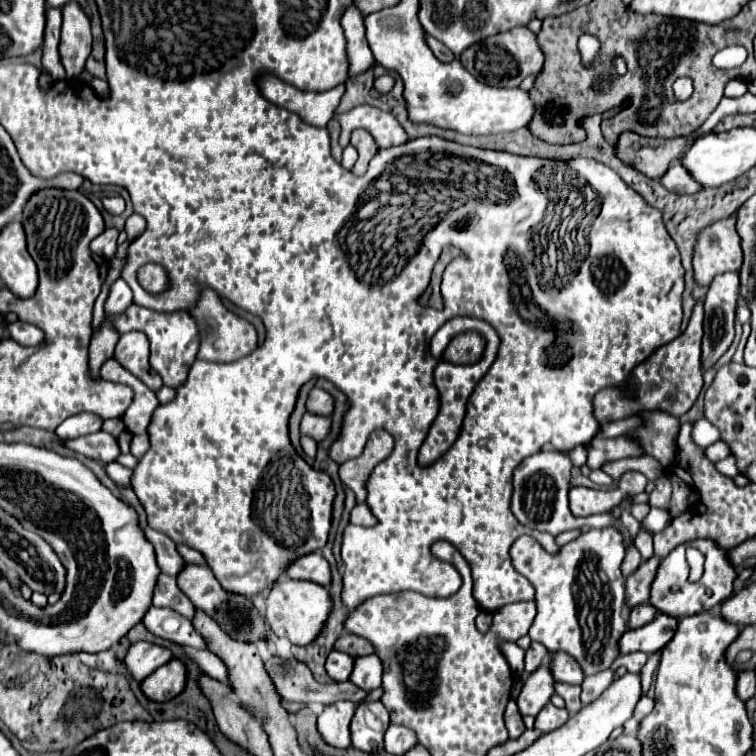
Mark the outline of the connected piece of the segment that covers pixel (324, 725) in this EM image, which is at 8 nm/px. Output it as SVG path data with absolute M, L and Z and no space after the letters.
M336 702L324 708L318 716L318 732L322 734L324 742L334 748L348 748L350 746L350 720L354 716L356 704L354 702Z

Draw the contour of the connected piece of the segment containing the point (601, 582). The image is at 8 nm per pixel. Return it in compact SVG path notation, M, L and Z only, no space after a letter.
M616 526L602 530L588 530L572 542L564 544L556 554L548 554L530 536L520 536L510 548L514 568L524 574L536 588L536 618L530 626L530 638L544 644L550 652L562 650L576 658L586 676L608 668L618 658L618 638L626 630L626 620L622 616L624 606L624 576L620 564L624 558L624 536Z

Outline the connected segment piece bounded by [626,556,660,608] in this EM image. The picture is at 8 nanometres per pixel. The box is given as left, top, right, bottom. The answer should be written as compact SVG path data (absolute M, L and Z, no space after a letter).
M652 556L642 566L638 566L638 570L634 570L626 578L626 606L628 608L634 608L638 604L648 602L650 584L652 584L652 580L656 576L658 564L660 564L660 556Z

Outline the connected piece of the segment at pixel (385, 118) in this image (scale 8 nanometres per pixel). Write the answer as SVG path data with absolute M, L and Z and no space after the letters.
M356 106L354 110L338 116L341 124L339 144L342 148L347 146L347 137L350 137L350 132L356 128L368 130L372 134L374 142L378 144L378 148L398 146L408 140L406 132L398 124L398 120L394 120L394 116L390 116L388 112L382 112L374 106Z

